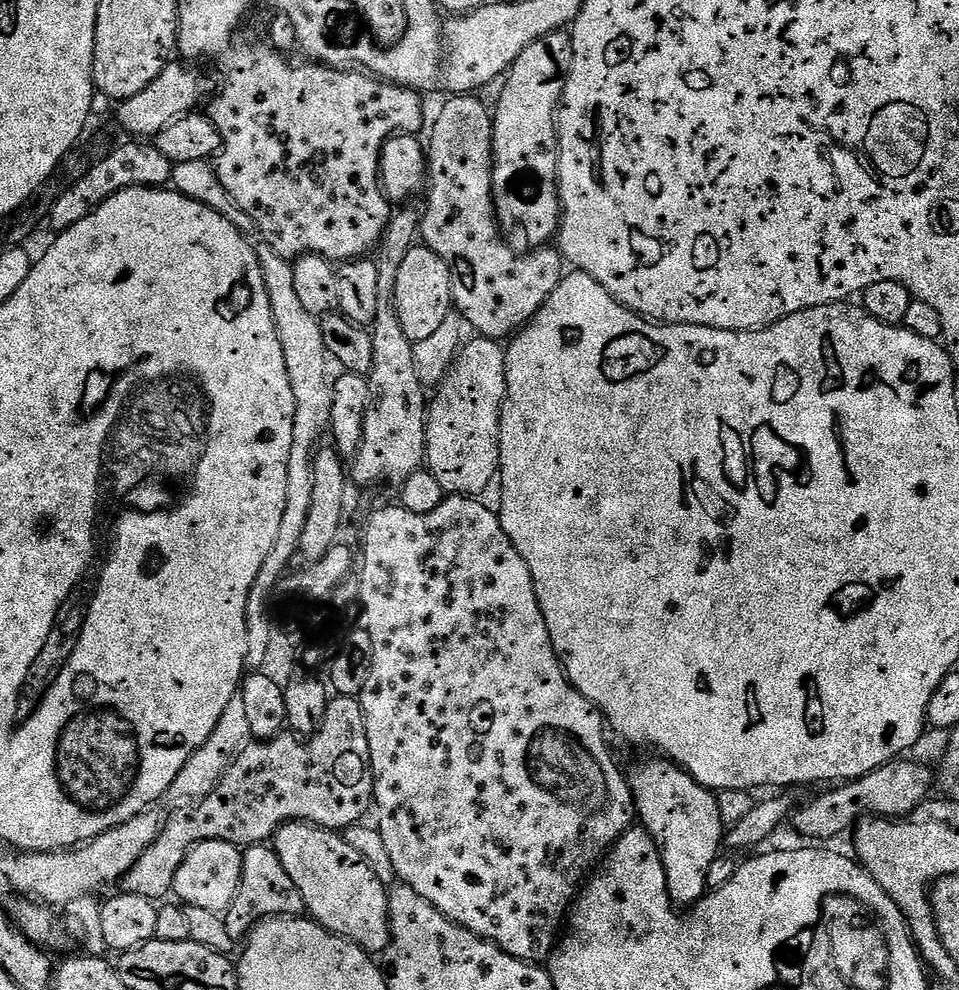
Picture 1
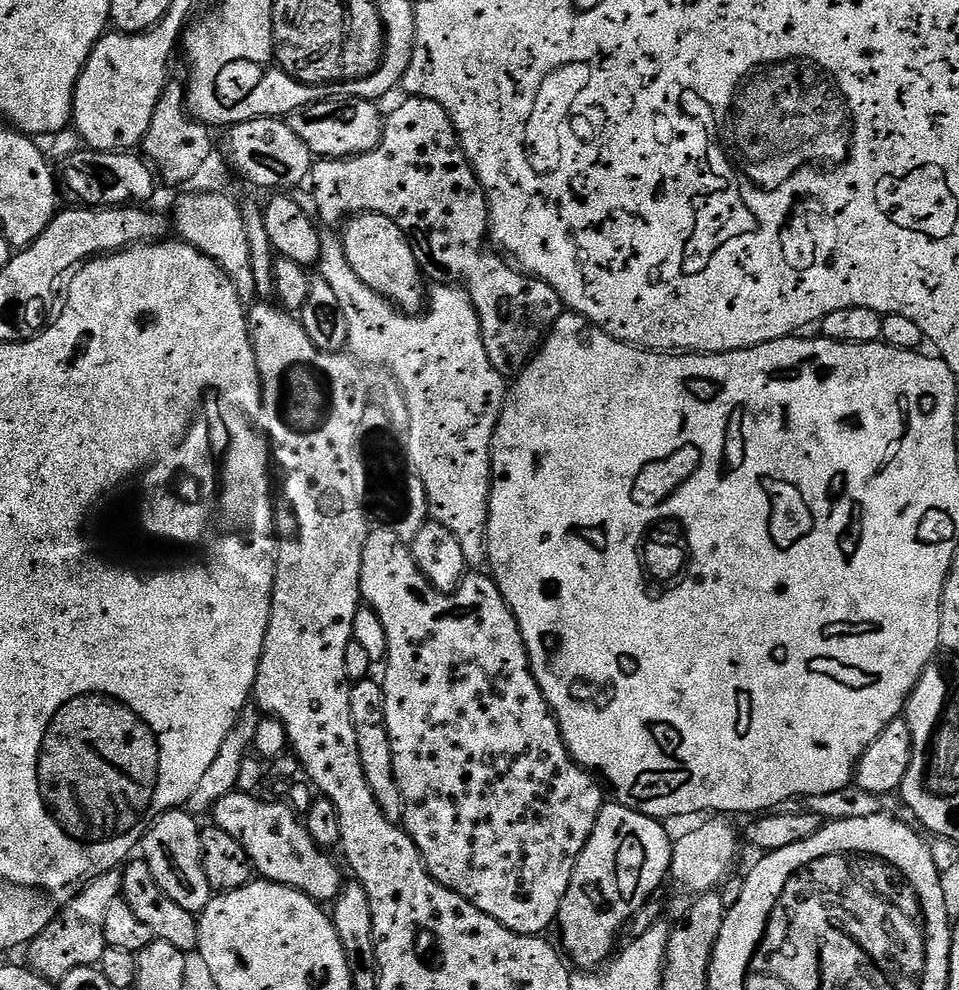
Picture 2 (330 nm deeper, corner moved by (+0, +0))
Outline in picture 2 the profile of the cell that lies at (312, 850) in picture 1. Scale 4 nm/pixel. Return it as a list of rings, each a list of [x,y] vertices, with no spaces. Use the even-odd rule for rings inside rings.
[[[239,790],[226,794],[210,813],[211,819],[216,819],[213,820],[215,827],[226,830],[226,834],[238,838],[242,846],[246,846],[253,869],[263,879],[296,888],[317,902],[335,901],[340,895],[342,879],[339,866],[328,857],[331,855],[310,838],[307,823],[287,802],[259,800],[258,797]]]

